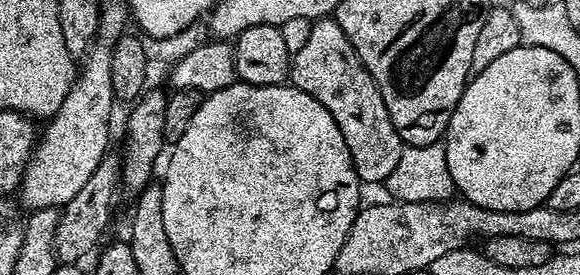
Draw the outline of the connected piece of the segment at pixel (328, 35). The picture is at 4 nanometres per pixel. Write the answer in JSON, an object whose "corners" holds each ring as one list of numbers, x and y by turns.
{"corners":[[322,18,313,21,311,34,299,51,292,53,289,65,289,80,294,88,311,94,335,118,347,142,351,162,362,185,380,185,399,166,399,154,403,147,399,134,387,114,383,94,363,66,359,54,351,46,347,34,339,26,336,18]]}

